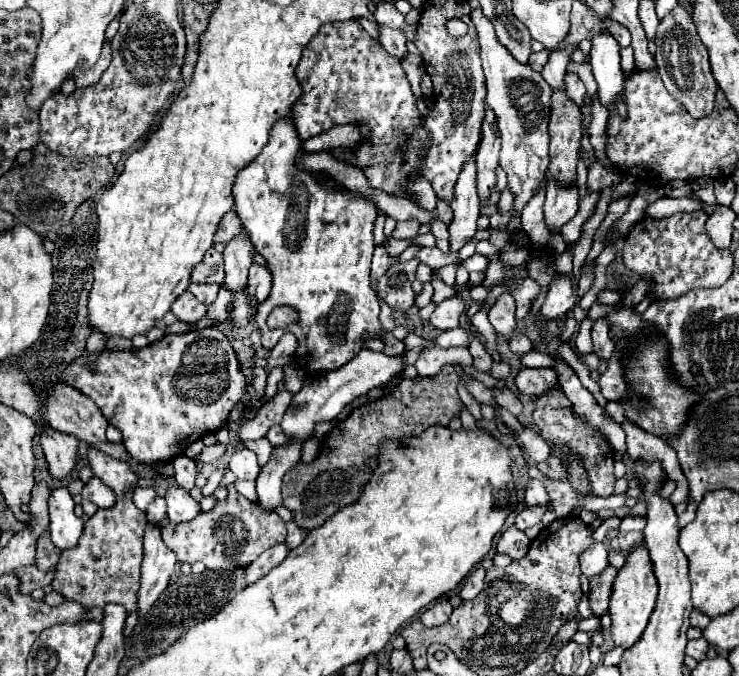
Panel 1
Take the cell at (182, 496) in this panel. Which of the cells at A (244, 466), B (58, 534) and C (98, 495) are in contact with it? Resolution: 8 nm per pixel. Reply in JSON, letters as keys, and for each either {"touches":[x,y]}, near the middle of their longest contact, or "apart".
{"A":"apart","B":"apart","C":"apart"}

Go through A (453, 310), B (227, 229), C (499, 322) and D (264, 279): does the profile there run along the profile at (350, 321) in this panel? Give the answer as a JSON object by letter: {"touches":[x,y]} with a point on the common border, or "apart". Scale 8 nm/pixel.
{"A":"apart","B":{"touches":[239,218]},"C":"apart","D":{"touches":[271,284]}}

